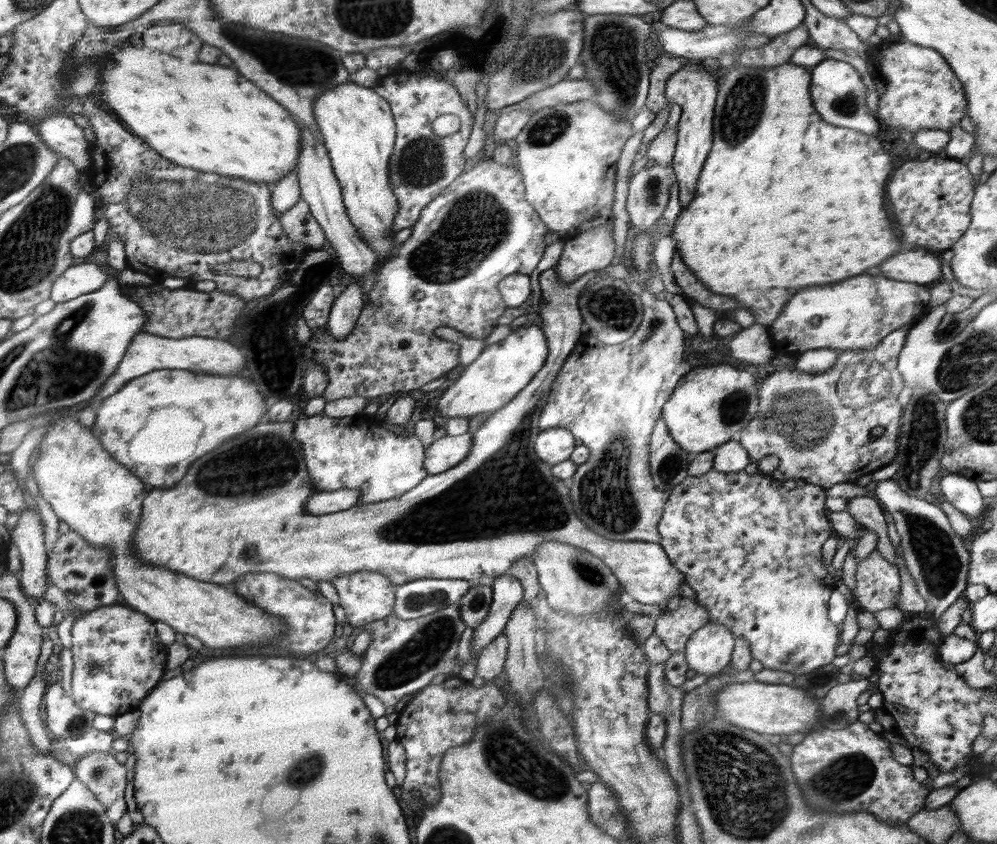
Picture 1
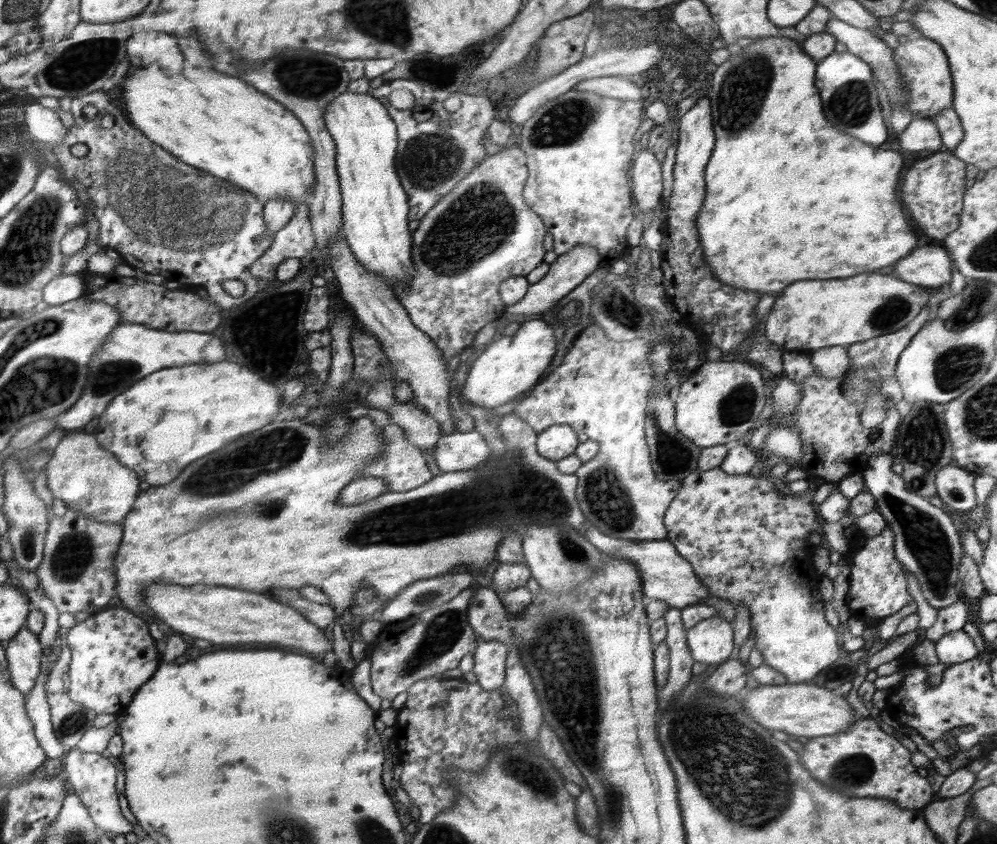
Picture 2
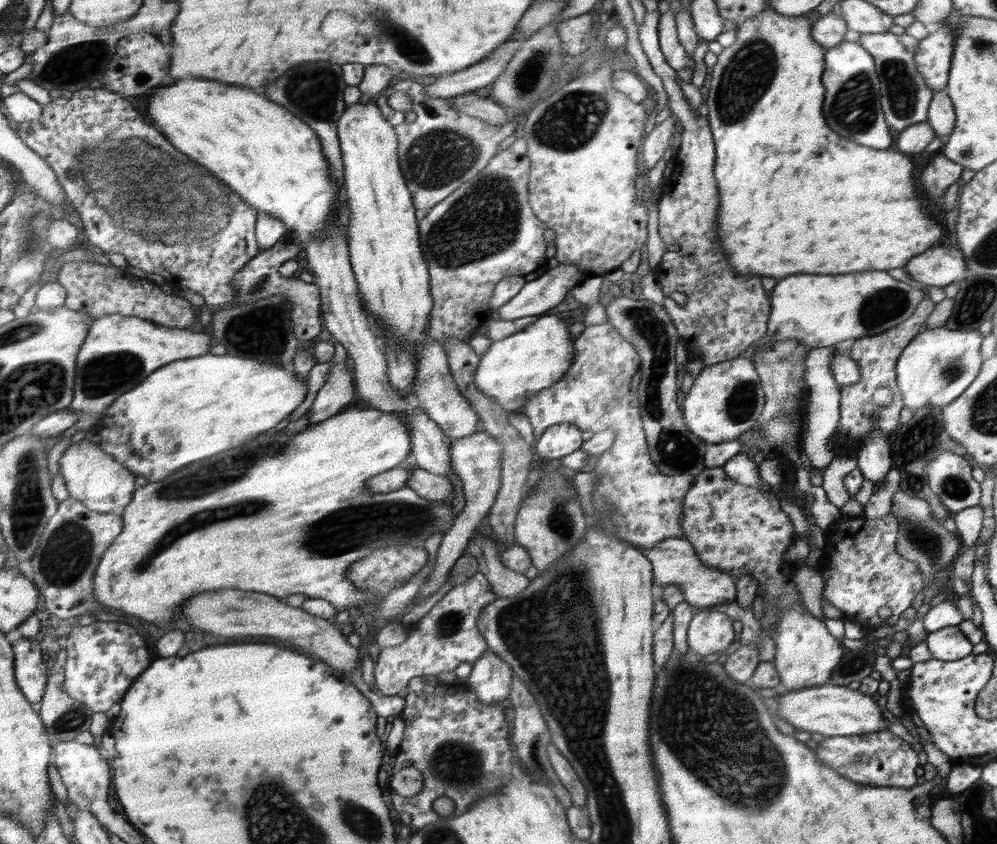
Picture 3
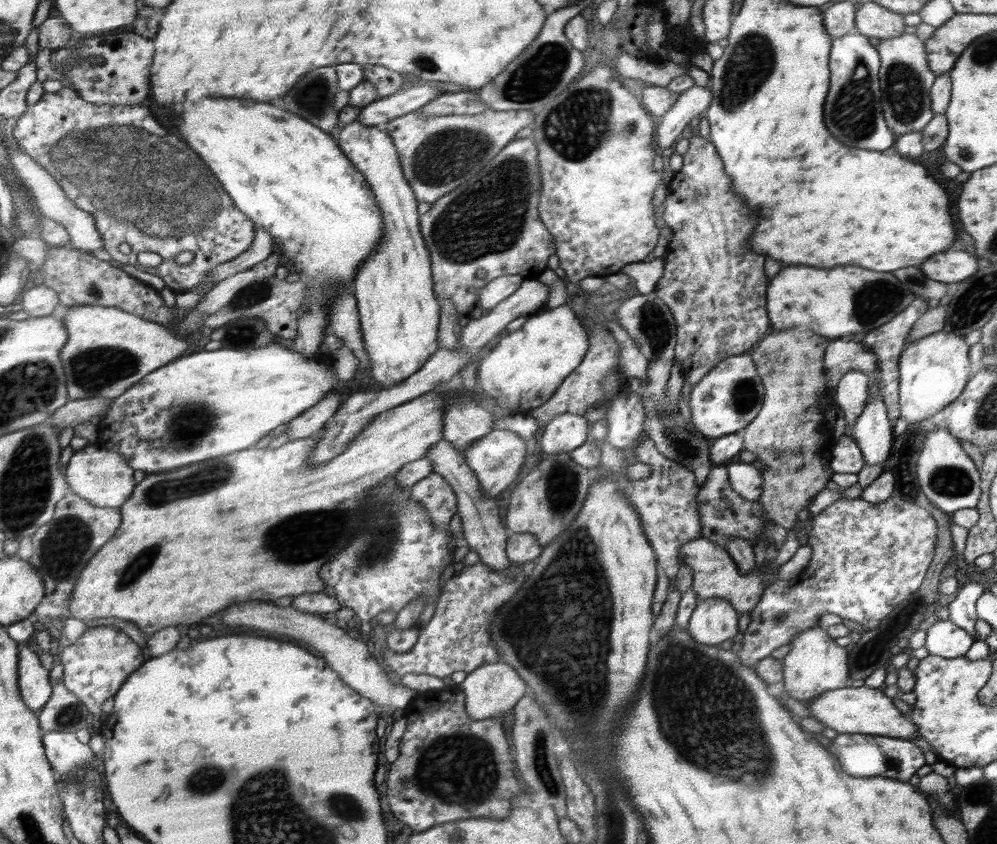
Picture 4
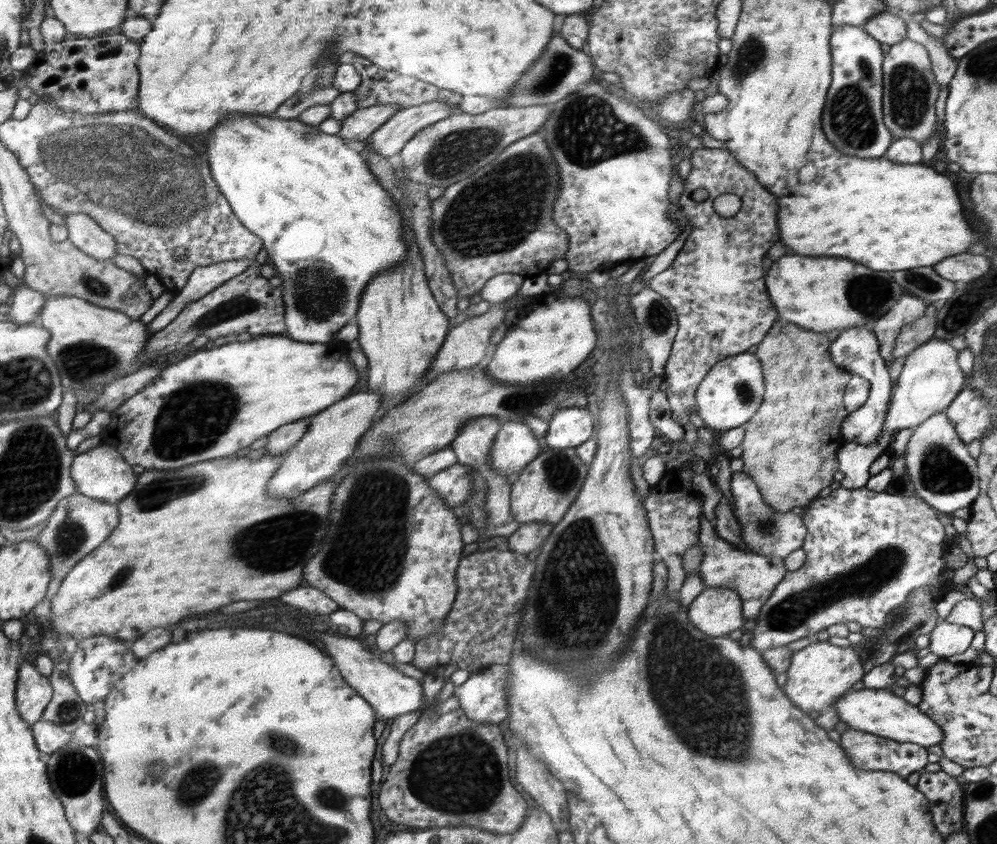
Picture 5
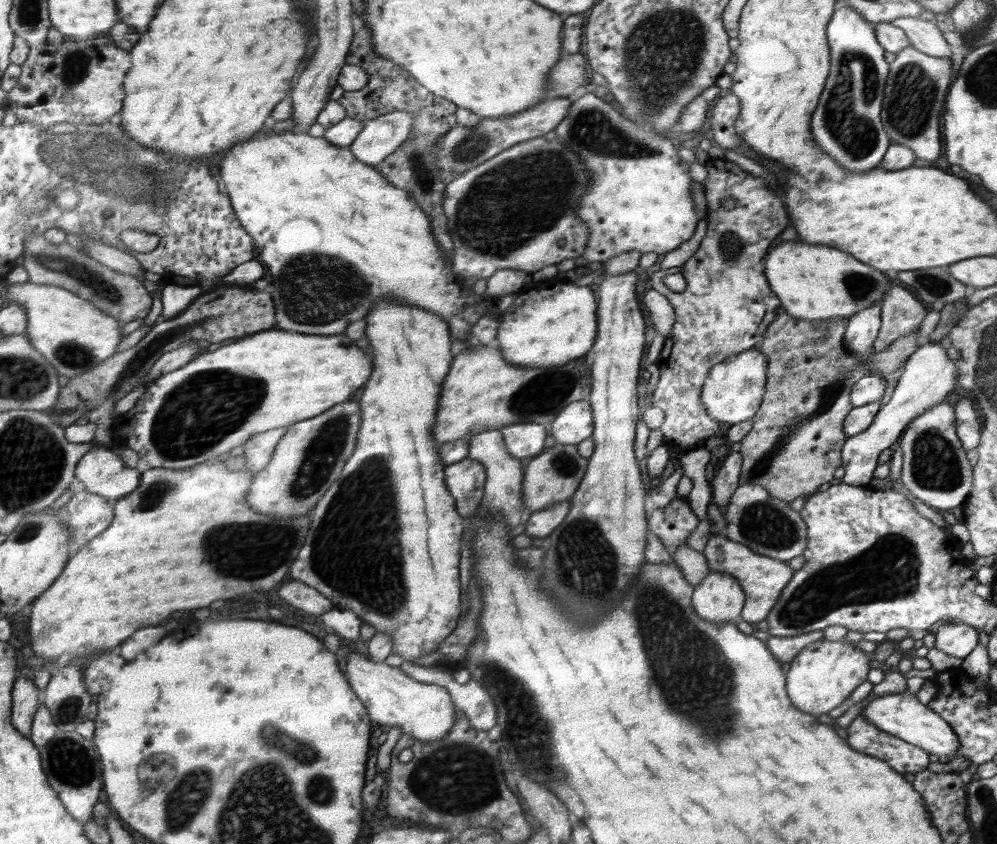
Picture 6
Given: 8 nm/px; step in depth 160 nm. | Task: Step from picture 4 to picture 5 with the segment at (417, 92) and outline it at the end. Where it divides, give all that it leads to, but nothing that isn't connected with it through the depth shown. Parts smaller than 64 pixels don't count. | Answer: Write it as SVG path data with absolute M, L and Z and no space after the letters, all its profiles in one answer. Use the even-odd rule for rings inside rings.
M379 104L375 107L356 109L342 121L338 136L343 137L352 146L366 140L387 120L402 108L389 104Z

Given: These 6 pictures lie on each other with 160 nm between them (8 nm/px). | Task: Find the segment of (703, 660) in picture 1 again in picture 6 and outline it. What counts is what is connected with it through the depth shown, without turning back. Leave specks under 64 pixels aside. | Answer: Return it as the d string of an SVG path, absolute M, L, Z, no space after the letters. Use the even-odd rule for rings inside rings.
M711 570L693 590L691 603L695 613L710 622L737 622L746 595L740 584L725 572Z

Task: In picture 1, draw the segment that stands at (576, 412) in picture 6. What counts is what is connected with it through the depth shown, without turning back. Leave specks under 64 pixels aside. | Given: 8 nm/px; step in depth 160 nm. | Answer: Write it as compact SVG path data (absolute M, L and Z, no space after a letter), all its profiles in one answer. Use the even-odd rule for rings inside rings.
M563 427L540 431L534 442L534 453L552 467L568 460L576 447L576 438Z

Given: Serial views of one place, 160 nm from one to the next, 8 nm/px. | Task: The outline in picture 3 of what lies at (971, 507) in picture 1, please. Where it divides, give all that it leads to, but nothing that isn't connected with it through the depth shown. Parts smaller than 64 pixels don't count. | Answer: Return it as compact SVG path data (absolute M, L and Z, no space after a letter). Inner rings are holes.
M952 451L942 453L924 468L928 488L952 514L979 504L981 486L972 477L972 469L966 456Z

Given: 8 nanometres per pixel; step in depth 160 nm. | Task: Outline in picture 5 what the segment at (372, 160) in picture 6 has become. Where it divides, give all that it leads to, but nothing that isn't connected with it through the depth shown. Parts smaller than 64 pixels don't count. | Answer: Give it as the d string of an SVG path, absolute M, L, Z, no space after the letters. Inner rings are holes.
M440 101L402 108L364 141L364 147L390 158L399 154L405 142L417 132L456 112L460 112L458 105L450 106Z

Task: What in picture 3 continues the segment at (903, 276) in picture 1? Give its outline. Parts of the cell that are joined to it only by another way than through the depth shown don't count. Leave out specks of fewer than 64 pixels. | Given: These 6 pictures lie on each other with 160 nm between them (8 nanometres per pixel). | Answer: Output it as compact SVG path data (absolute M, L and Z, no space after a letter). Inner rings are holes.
M930 248L920 256L914 256L904 268L914 280L927 284L928 288L971 278L964 255L956 248Z

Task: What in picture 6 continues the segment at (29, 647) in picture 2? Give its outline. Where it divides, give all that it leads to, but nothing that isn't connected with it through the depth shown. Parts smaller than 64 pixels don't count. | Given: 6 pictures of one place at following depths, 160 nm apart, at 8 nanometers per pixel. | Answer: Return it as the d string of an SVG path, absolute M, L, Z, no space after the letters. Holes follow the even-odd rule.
M24 675L20 676L20 684L16 684L16 728L24 736L31 736L33 719L40 707L38 689L35 682Z

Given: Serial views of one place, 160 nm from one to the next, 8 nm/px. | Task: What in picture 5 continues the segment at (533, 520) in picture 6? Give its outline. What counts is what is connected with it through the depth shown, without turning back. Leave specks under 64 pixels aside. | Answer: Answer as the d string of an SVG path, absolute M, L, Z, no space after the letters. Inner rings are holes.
M529 522L529 524L522 524L518 527L518 530L515 530L507 538L504 548L527 556L547 539L553 527L552 524L548 524L547 522Z

